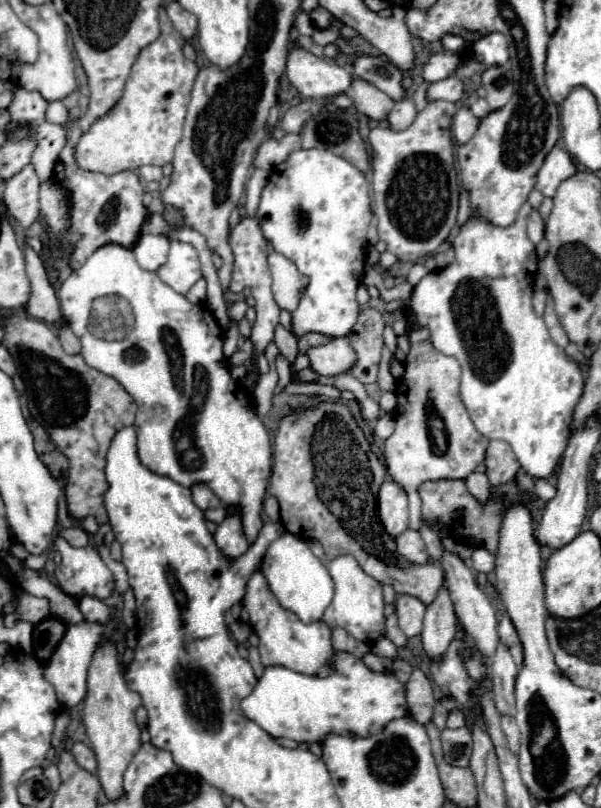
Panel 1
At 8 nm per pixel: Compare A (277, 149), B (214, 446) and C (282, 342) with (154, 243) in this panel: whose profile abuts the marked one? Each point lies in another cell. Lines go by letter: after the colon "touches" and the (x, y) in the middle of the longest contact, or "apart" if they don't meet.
A: apart
B: touches (140, 265)
C: apart

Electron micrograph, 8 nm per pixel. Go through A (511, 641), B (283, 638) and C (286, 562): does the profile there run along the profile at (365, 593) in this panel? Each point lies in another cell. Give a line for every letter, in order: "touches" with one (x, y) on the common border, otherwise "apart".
A: apart
B: touches (326, 624)
C: touches (328, 574)

